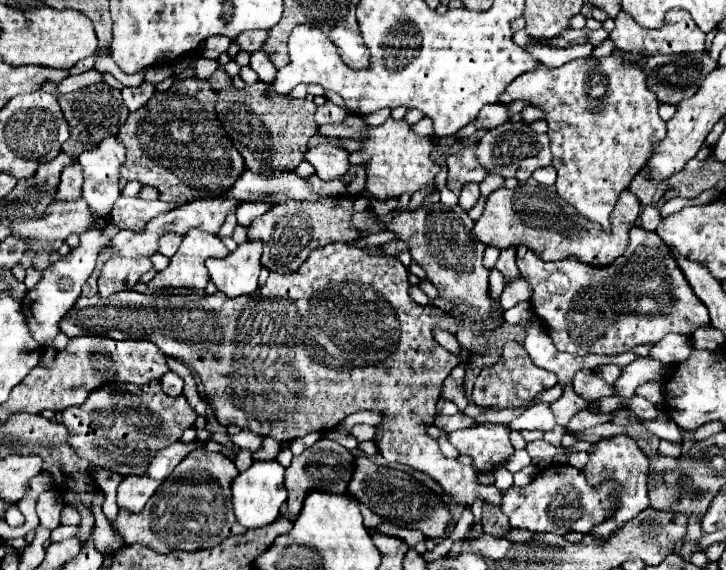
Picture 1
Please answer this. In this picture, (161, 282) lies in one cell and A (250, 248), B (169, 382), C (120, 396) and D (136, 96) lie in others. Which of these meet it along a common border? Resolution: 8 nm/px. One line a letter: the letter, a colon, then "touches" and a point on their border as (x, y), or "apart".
A: touches (208, 259)
B: apart
C: apart
D: apart

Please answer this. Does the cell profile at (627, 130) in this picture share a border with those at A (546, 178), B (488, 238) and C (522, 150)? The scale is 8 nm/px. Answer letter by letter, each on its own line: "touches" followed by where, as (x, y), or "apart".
A: touches (556, 174)
B: touches (586, 217)
C: touches (549, 148)

